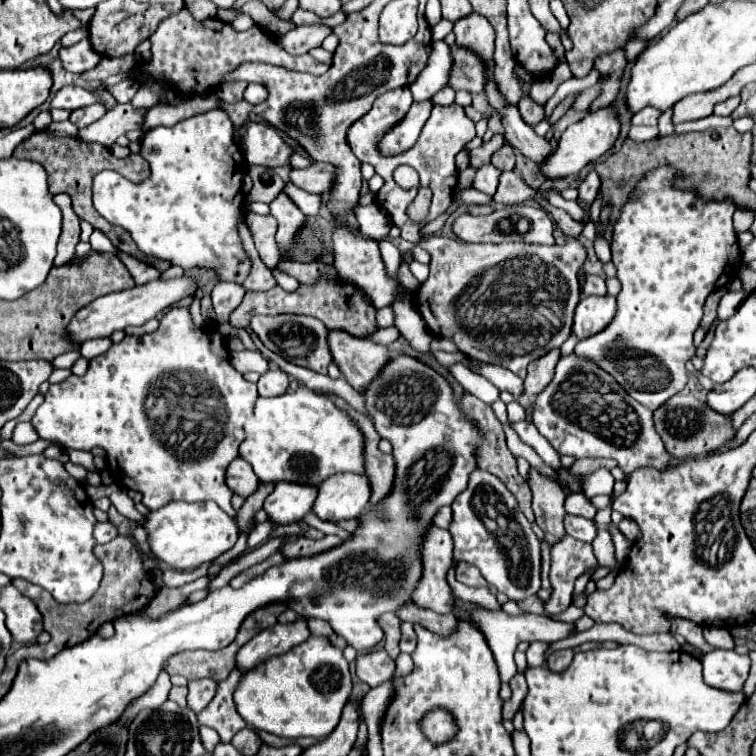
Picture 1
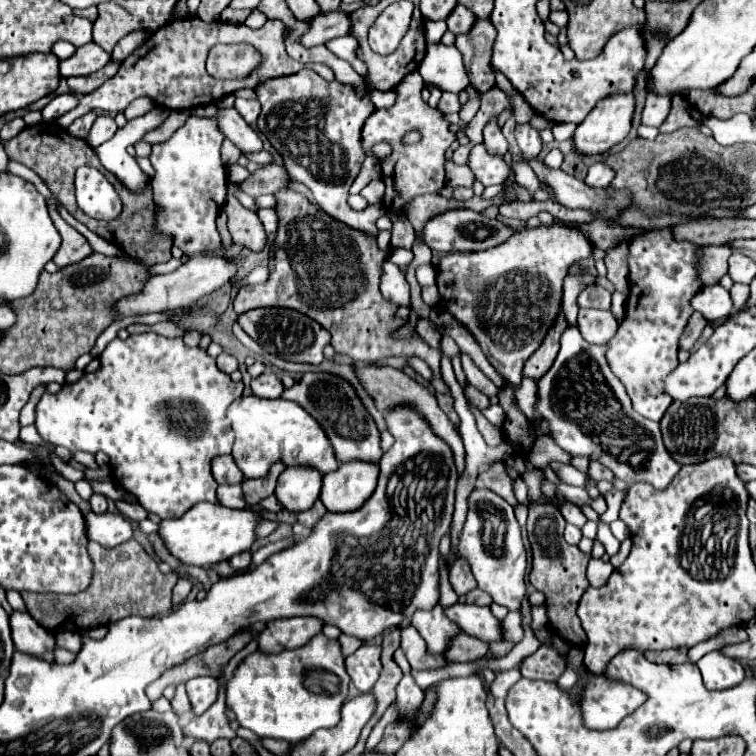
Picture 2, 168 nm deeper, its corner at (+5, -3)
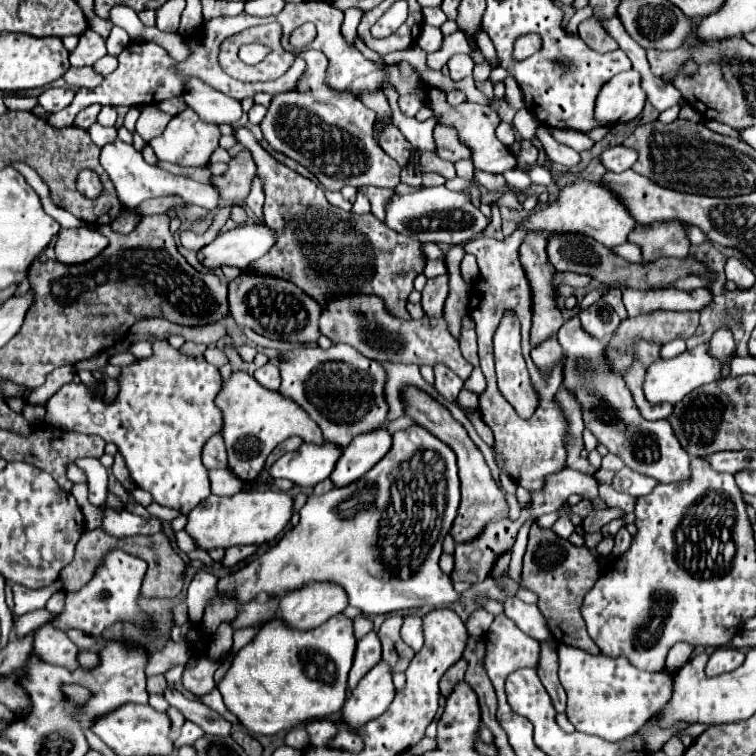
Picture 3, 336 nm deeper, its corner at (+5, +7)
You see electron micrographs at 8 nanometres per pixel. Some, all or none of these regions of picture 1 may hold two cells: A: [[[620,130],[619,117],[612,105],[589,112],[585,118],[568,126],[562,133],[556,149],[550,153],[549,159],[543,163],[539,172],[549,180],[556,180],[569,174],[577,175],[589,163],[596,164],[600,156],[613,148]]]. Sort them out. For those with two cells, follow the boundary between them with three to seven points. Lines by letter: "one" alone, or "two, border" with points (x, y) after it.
A: one

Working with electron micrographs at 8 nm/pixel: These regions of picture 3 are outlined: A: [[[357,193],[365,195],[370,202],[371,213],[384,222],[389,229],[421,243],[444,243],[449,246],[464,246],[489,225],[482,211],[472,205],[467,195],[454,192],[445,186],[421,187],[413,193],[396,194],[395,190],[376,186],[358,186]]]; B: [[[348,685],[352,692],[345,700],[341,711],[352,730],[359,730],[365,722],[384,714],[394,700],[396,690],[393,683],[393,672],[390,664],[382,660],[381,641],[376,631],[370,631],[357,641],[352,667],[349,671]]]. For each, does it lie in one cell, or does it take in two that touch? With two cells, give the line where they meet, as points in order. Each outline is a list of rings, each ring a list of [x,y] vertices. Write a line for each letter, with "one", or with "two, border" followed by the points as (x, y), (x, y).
A: two, border (394, 191), (385, 205), (383, 221)
B: two, border (381, 660), (365, 675), (351, 690)

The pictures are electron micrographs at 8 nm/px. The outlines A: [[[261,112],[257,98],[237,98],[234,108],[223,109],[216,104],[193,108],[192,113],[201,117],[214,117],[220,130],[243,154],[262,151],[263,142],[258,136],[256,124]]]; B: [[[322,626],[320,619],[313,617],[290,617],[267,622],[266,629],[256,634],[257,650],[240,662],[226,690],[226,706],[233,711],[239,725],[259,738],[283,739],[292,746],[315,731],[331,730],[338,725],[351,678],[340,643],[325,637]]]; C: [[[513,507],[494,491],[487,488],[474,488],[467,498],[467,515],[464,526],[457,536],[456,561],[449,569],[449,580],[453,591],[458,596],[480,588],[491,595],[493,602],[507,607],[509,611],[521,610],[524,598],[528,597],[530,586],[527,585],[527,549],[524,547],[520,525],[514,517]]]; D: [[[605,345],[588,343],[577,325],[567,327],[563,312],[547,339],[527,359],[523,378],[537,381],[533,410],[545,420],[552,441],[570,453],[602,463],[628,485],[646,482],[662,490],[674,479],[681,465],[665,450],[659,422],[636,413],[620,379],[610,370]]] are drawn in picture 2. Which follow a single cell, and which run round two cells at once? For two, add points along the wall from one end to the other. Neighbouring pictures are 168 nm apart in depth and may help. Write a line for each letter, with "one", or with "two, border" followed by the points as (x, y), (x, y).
A: two, border (235, 107), (235, 110), (255, 127)
B: two, border (320, 633), (314, 634), (301, 646), (284, 649), (279, 653), (262, 653), (256, 650)
C: two, border (456, 561), (463, 560), (468, 565), (468, 569), (478, 587)
D: two, border (567, 327), (559, 339), (559, 349), (552, 364), (536, 380)

